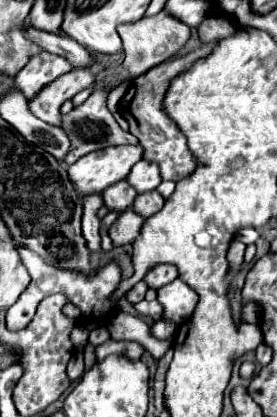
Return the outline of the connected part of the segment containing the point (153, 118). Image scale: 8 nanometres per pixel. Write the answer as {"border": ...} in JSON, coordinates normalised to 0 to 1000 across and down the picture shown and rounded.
{"border":[[[791,98],[740,103],[740,108],[726,108],[718,118],[675,127],[675,132],[625,137],[625,141],[610,141],[610,146],[588,146],[581,156],[538,165],[523,180],[502,180],[495,189],[473,194],[458,223],[451,223],[444,242],[437,242],[430,271],[458,285],[458,295],[466,295],[466,319],[480,319],[480,324],[502,333],[502,343],[516,348],[516,357],[523,357],[516,381],[574,391],[574,400],[581,400],[581,424],[588,424],[588,429],[653,434],[653,429],[682,424],[690,410],[711,400],[711,381],[704,381],[704,372],[682,362],[668,324],[646,314],[639,295],[588,266],[596,223],[603,223],[625,185],[639,185],[639,180],[653,180],[661,170],[675,170],[704,146],[747,137],[747,132],[776,118],[783,103],[791,103]]]}

